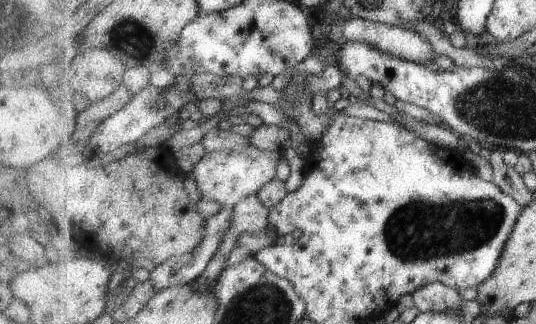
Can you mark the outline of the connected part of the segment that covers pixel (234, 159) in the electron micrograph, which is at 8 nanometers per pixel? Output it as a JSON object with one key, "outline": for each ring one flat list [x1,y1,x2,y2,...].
{"outline":[[253,145,239,146,235,150,210,151,194,167,194,178,201,198,213,200,222,207,234,207,238,202,258,192,276,176,282,152,264,151]]}

